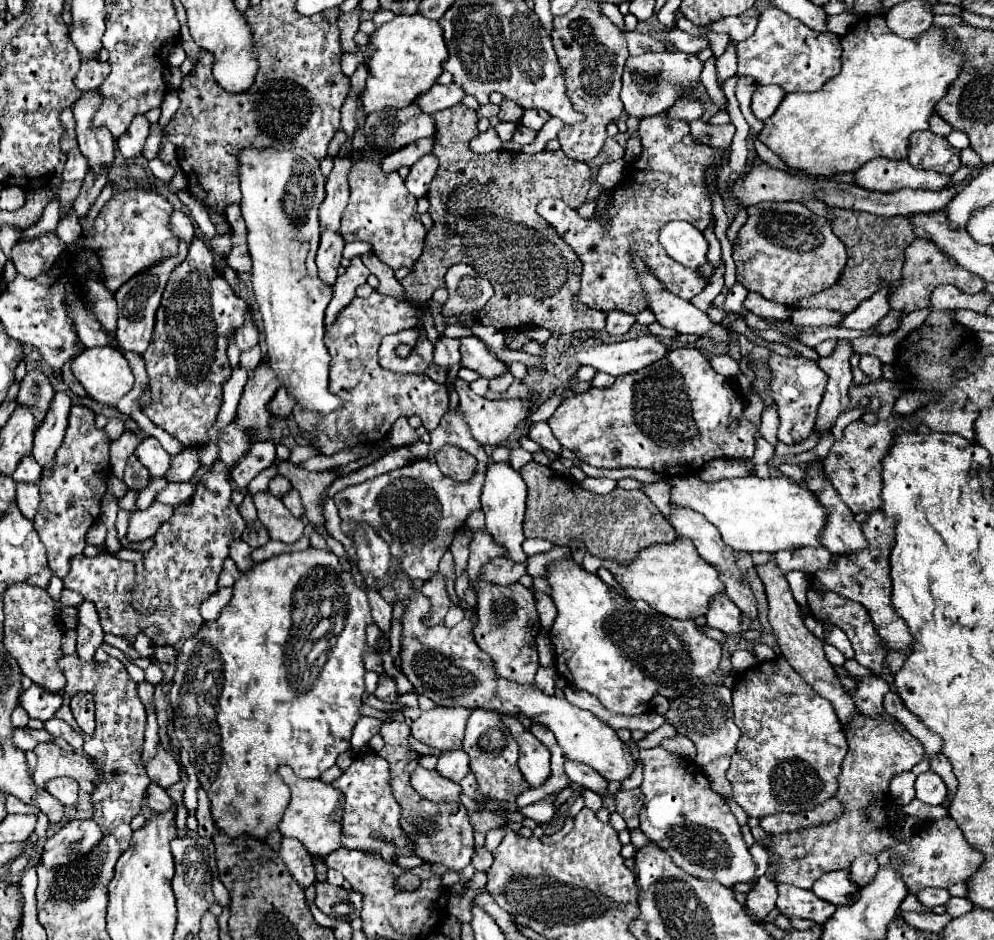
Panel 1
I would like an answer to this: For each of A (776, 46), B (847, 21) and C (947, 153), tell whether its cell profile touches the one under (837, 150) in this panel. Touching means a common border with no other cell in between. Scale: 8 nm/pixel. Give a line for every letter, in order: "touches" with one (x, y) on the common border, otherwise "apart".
A: touches (829, 78)
B: touches (851, 28)
C: touches (910, 141)

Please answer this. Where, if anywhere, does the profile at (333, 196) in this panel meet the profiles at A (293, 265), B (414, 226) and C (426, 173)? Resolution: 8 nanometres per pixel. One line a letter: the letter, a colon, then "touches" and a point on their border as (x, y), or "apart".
A: touches (321, 204)
B: touches (348, 197)
C: apart

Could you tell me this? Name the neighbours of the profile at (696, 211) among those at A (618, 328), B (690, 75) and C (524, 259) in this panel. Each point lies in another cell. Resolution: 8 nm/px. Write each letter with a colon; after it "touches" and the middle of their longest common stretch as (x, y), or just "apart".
A: touches (621, 311)
B: touches (654, 115)
C: touches (569, 247)

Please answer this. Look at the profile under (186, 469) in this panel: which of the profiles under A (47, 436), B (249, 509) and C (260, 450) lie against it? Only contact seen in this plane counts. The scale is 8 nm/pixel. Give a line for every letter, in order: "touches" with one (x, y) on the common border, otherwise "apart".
A: apart
B: apart
C: apart

